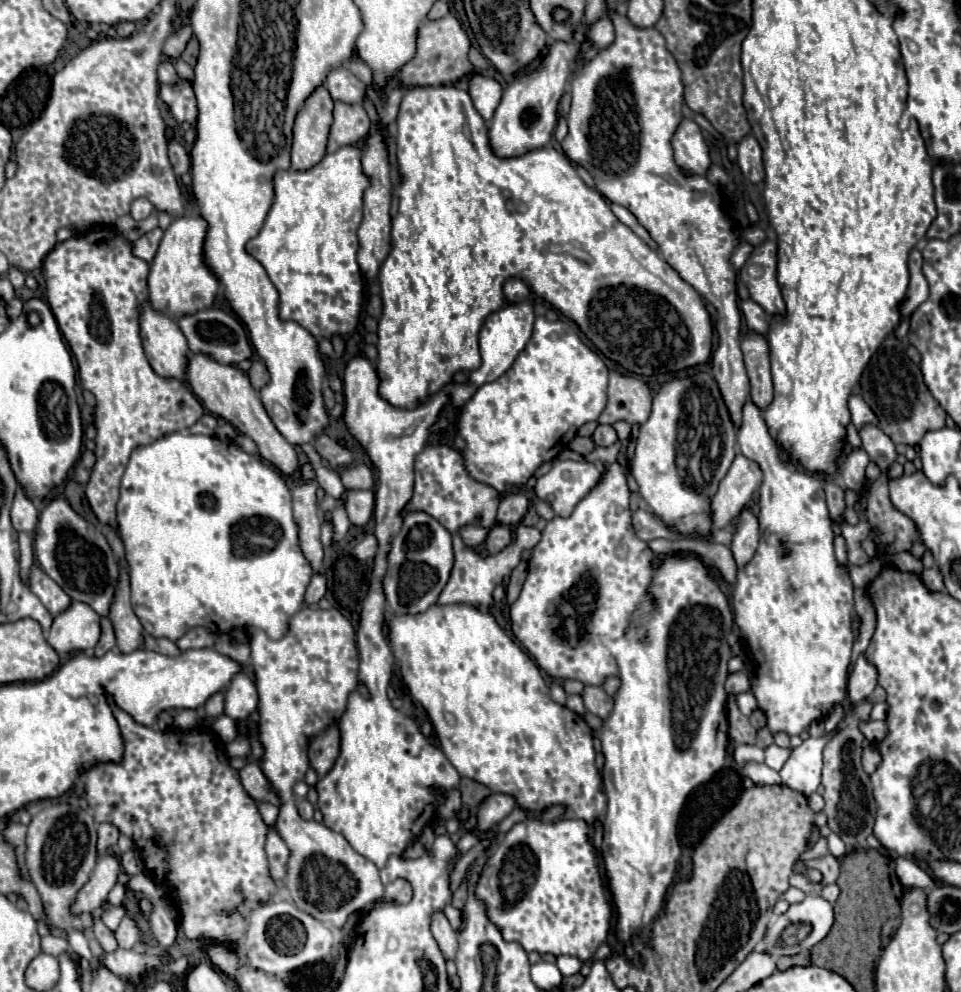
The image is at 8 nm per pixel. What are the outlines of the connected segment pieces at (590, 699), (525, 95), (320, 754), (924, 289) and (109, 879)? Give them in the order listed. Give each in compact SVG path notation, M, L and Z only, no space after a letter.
M586 686L582 698L584 698L586 710L592 712L592 714L596 714L596 716L600 716L602 720L606 720L606 716L610 716L610 712L614 708L610 704L612 702L610 696L602 688L598 688L598 686Z
M578 30L574 34L574 42L570 42L570 44L554 42L548 48L548 54L542 60L538 70L534 70L528 76L518 76L514 82L508 84L508 88L504 90L502 100L494 112L490 128L488 128L490 148L496 156L500 156L500 158L522 156L526 152L544 148L550 142L556 120L558 120L556 108L566 90L568 78L572 74L572 66L578 60L578 50L584 40L586 40L584 30Z
M338 726L328 728L322 736L312 740L308 758L310 758L310 766L316 770L318 778L322 778L322 776L326 776L326 772L330 772L330 768L334 766L334 760L338 758L338 748L340 748Z
M916 248L910 252L908 268L910 268L910 284L906 298L900 302L902 316L910 316L914 308L918 308L918 304L922 304L922 300L926 300L928 296L928 284L926 278L922 276L922 254Z
M104 854L98 858L98 864L90 876L90 880L82 886L82 890L76 894L72 902L72 914L84 914L90 910L100 908L100 904L106 900L108 892L114 888L118 874L122 872L120 862L112 854Z

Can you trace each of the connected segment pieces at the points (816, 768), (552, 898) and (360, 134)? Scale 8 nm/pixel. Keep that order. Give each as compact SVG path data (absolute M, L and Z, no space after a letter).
M806 738L798 748L792 750L790 758L778 772L782 784L792 790L810 796L820 786L820 770L822 770L822 750L826 746L826 738Z
M528 818L516 824L488 856L478 886L474 888L474 896L484 902L488 920L502 932L502 938L506 942L518 942L526 952L554 956L570 954L586 962L610 932L612 910L608 892L598 874L596 856L584 820L560 820L554 824Z
M334 102L334 122L330 128L328 152L336 152L348 144L358 144L368 136L370 128L370 120L362 106Z

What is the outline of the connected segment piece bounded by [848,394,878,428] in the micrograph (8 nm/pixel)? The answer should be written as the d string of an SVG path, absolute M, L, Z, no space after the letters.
M850 394L848 398L848 410L852 416L852 422L856 428L862 428L862 424L876 424L878 420L874 420L874 412L870 412L868 404L862 400L860 394Z

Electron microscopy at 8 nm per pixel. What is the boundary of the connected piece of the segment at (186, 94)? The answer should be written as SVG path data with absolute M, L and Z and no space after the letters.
M160 84L160 98L170 106L170 112L178 122L196 122L198 108L190 84Z

